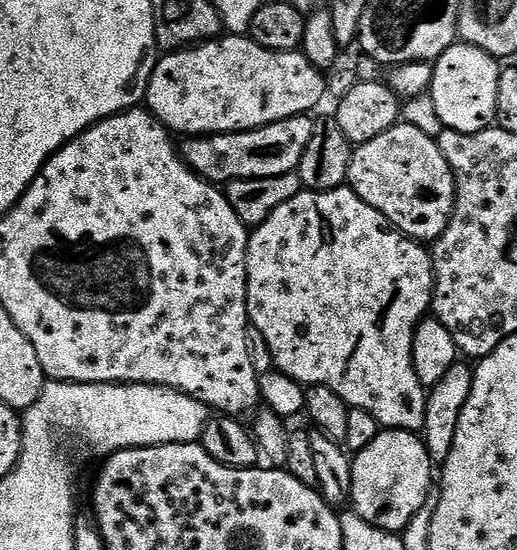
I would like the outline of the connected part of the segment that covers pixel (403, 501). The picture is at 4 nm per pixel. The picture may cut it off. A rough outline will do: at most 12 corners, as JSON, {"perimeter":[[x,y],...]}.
{"perimeter":[[379,430],[353,456],[349,502],[401,533],[432,490],[423,436]]}

